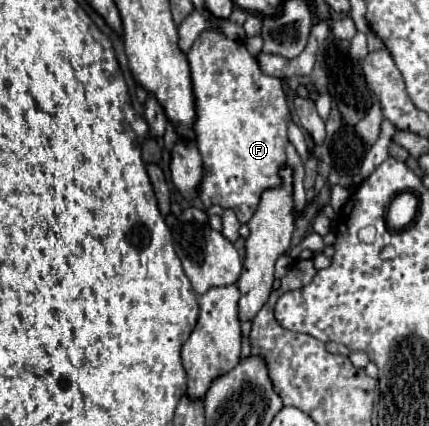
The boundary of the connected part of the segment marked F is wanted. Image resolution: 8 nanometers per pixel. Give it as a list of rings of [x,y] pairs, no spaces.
[[[206,30],[202,32],[188,52],[192,68],[192,84],[196,96],[196,122],[194,142],[202,154],[204,178],[200,184],[200,200],[204,206],[218,204],[236,212],[240,224],[246,224],[258,208],[262,192],[282,184],[280,168],[286,166],[286,122],[288,100],[282,90],[282,80],[262,74],[256,58],[238,40],[228,40],[224,34]]]

